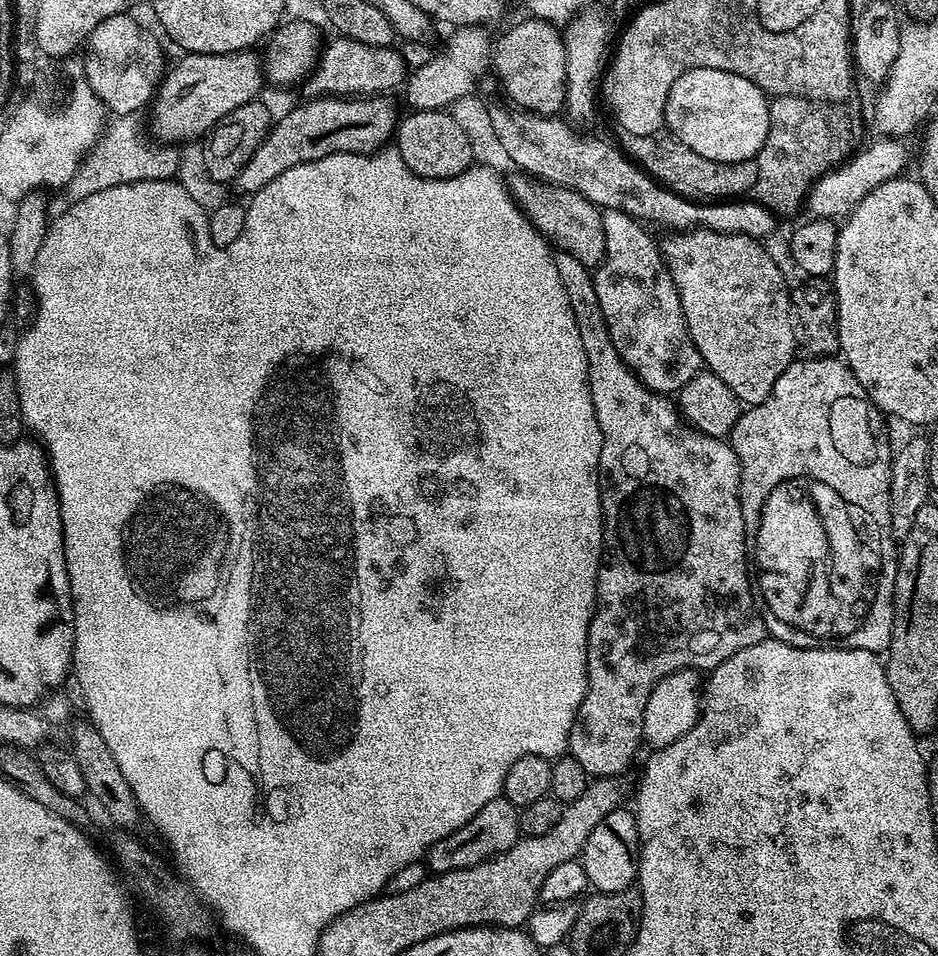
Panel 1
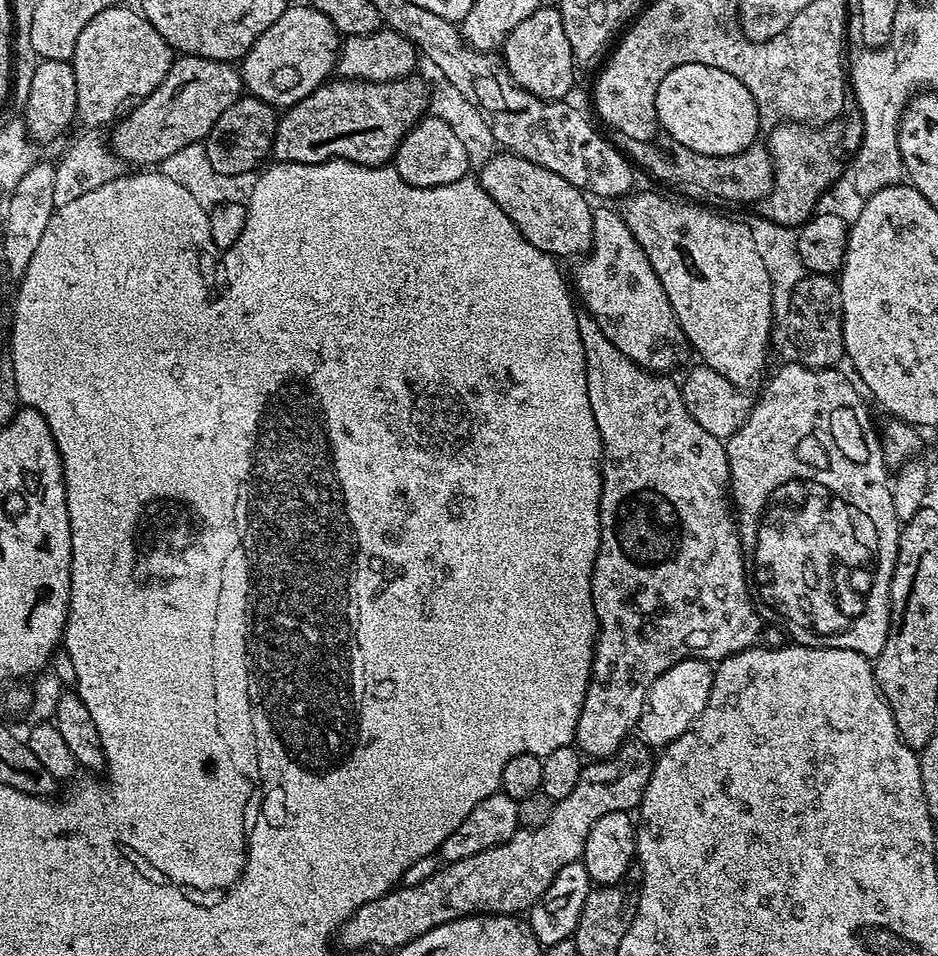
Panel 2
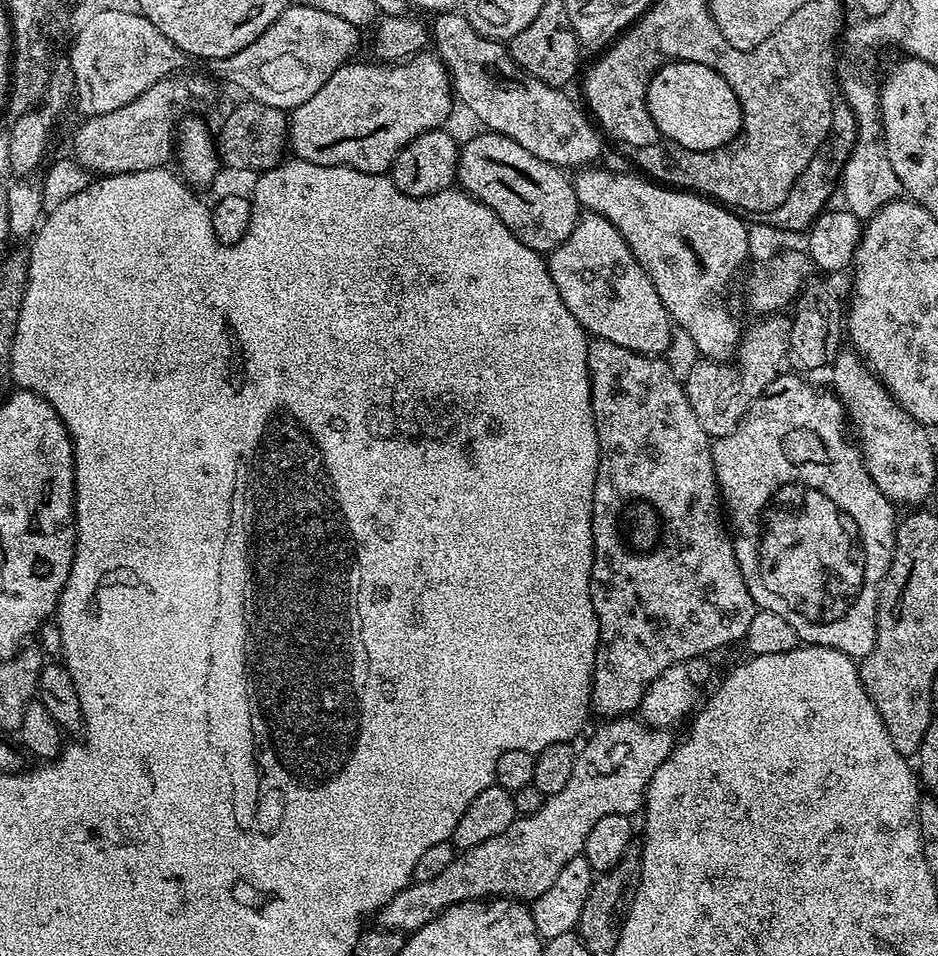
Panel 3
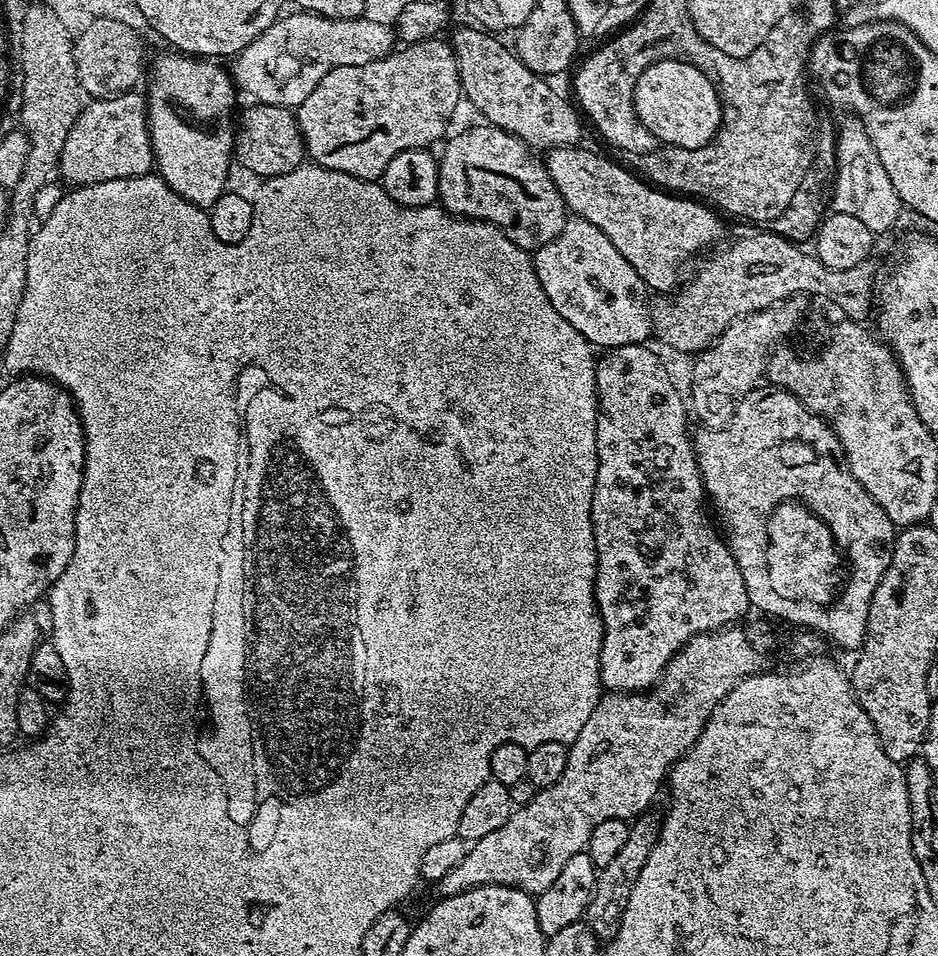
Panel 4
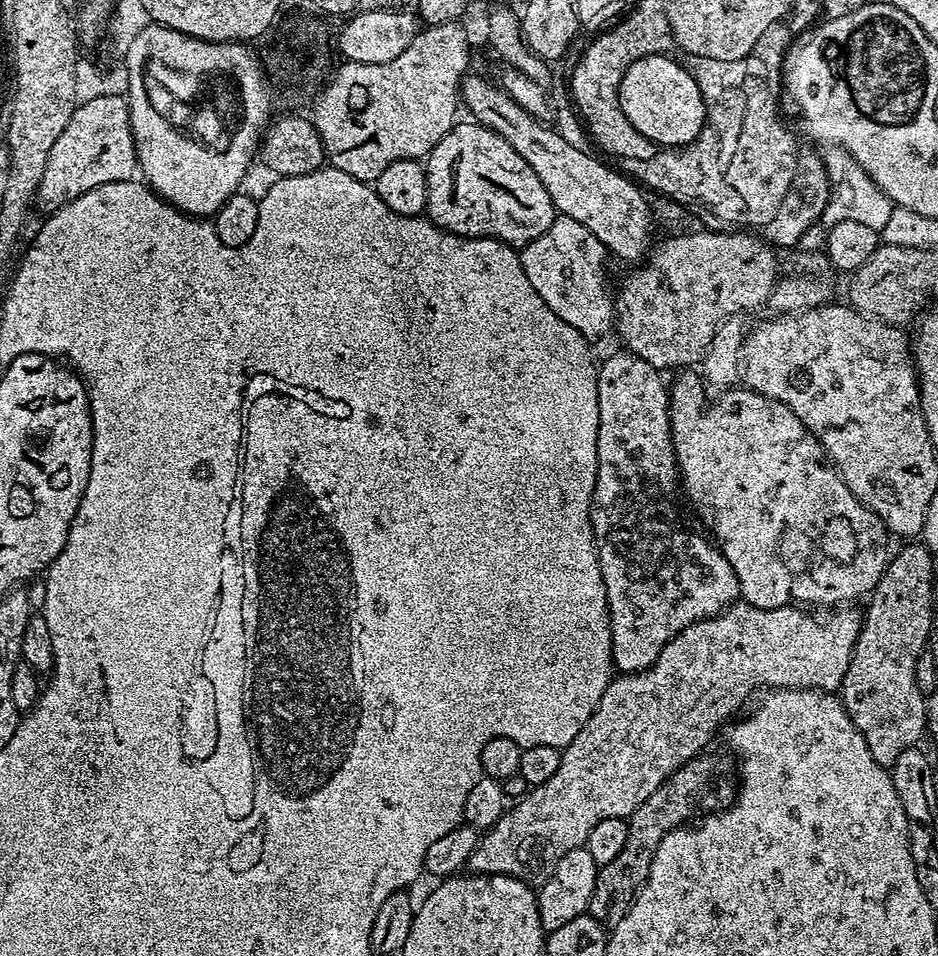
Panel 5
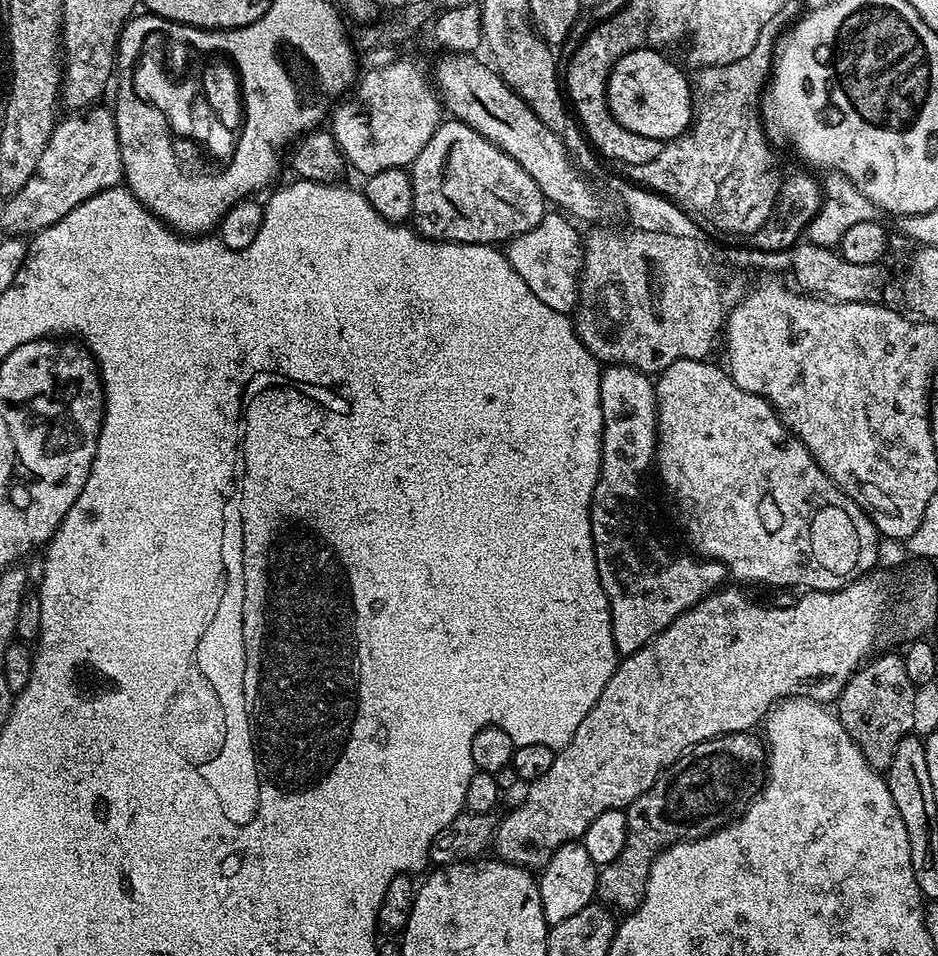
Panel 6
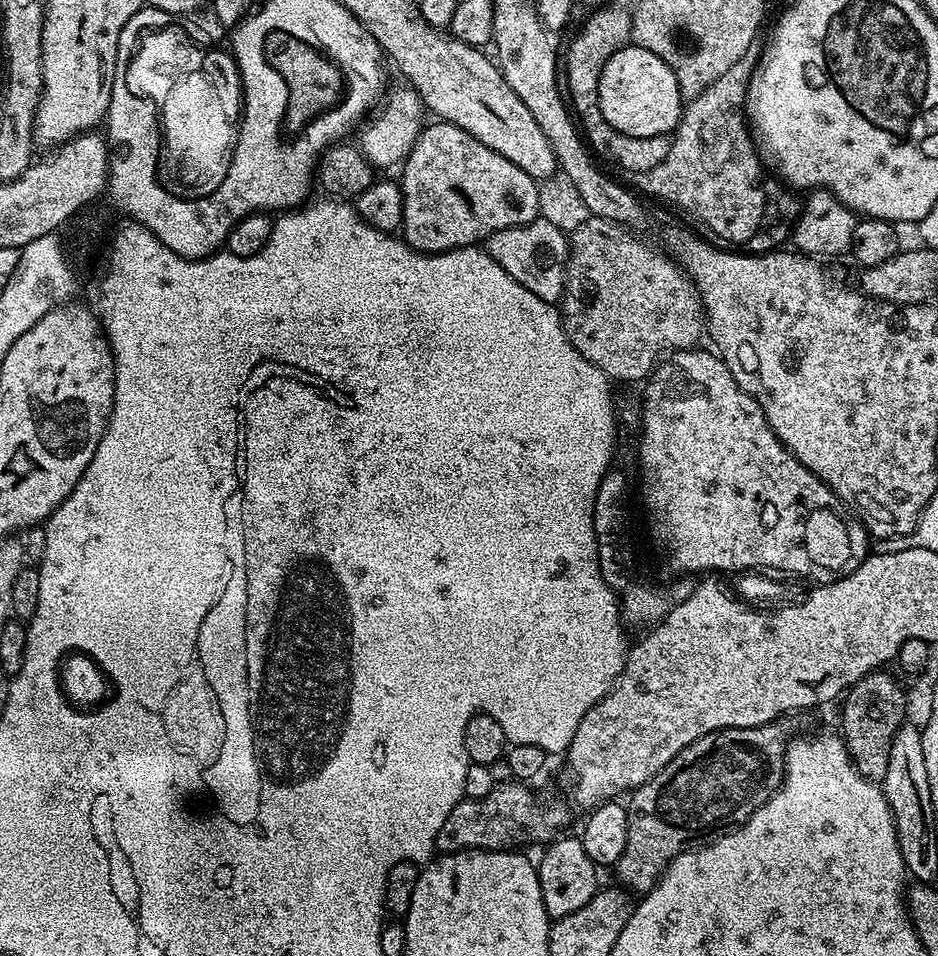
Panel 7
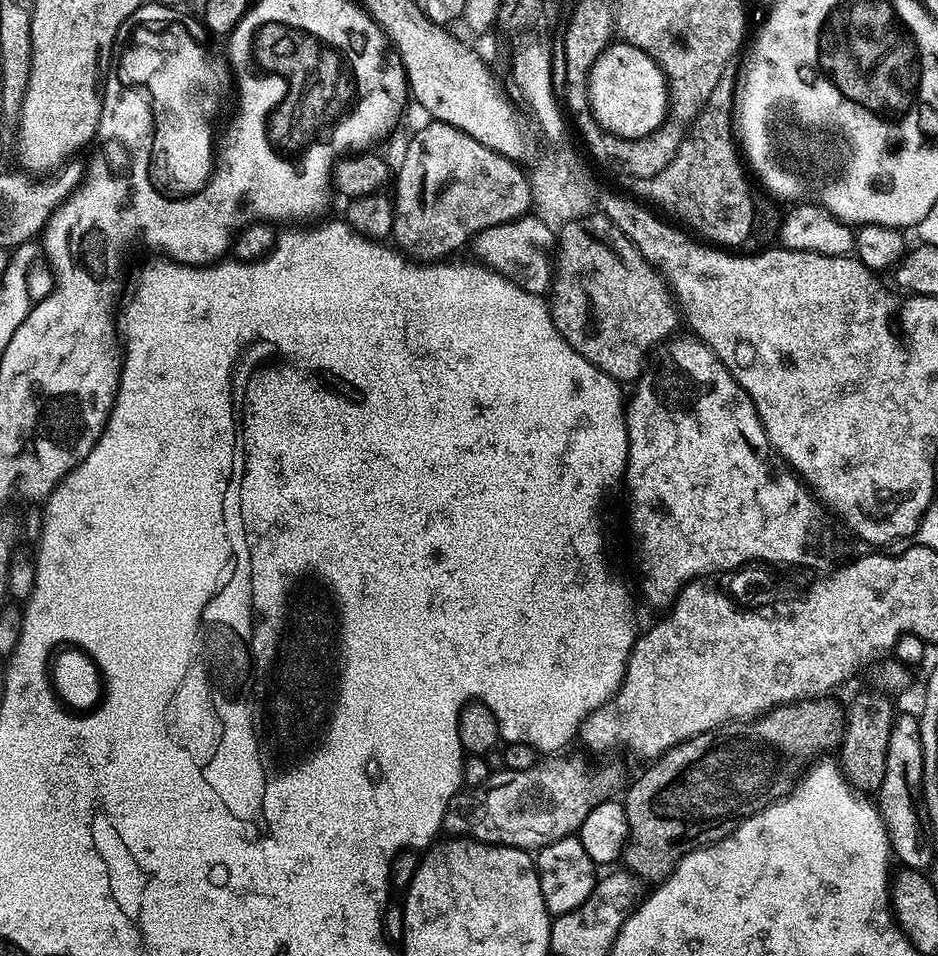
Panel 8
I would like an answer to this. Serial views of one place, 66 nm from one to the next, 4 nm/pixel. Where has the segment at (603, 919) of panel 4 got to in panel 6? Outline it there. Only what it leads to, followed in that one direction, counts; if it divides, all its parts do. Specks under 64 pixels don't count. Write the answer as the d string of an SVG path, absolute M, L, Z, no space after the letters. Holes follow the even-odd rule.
M731 732L683 752L650 790L628 805L626 846L614 862L599 869L597 897L613 909L621 908L621 913L634 911L644 901L650 870L660 853L672 844L709 836L737 820L752 805L765 780L766 748L752 732Z

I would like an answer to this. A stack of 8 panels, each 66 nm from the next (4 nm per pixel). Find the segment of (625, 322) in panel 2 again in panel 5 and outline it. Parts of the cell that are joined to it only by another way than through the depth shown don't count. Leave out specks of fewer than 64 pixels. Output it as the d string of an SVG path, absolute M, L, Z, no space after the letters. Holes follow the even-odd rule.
M557 215L556 221L534 242L525 244L519 249L522 270L526 270L526 278L538 298L562 318L562 322L570 322L581 337L604 336L614 328L614 288L608 285L608 260L610 253L582 222L574 222L574 218Z

